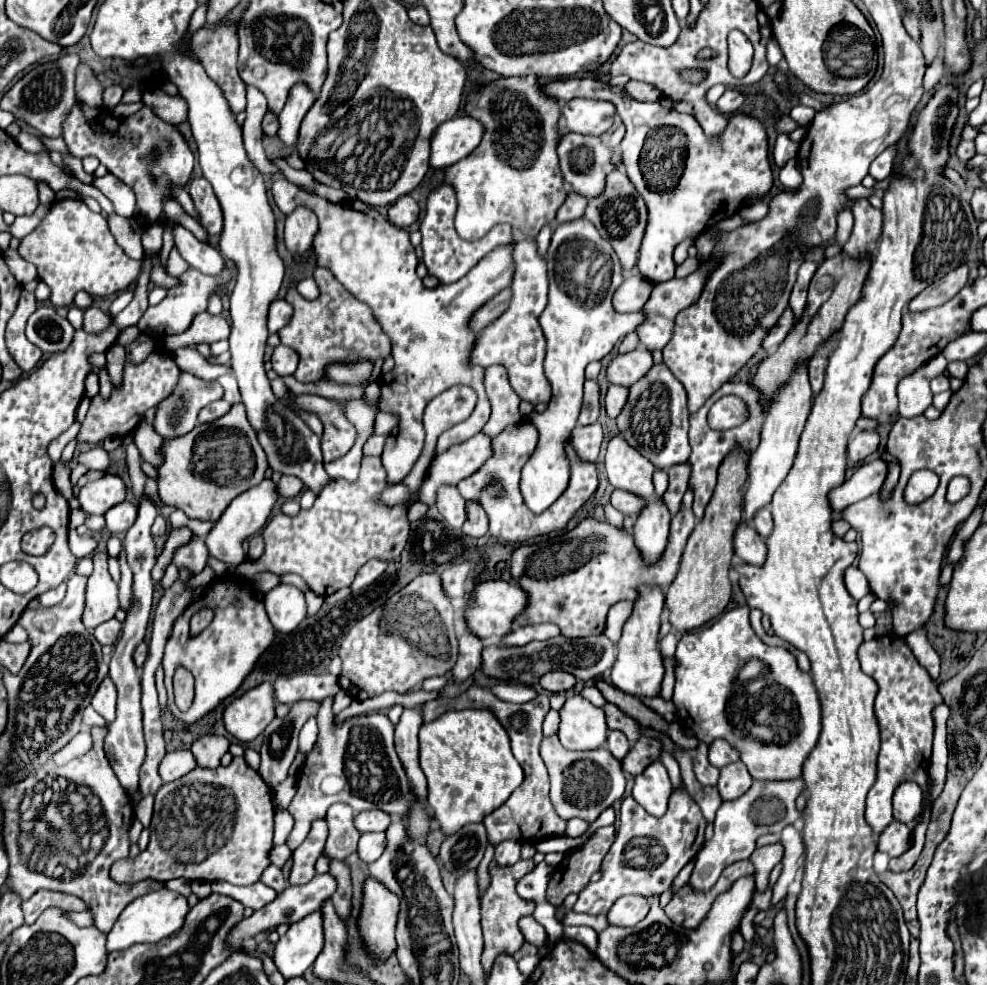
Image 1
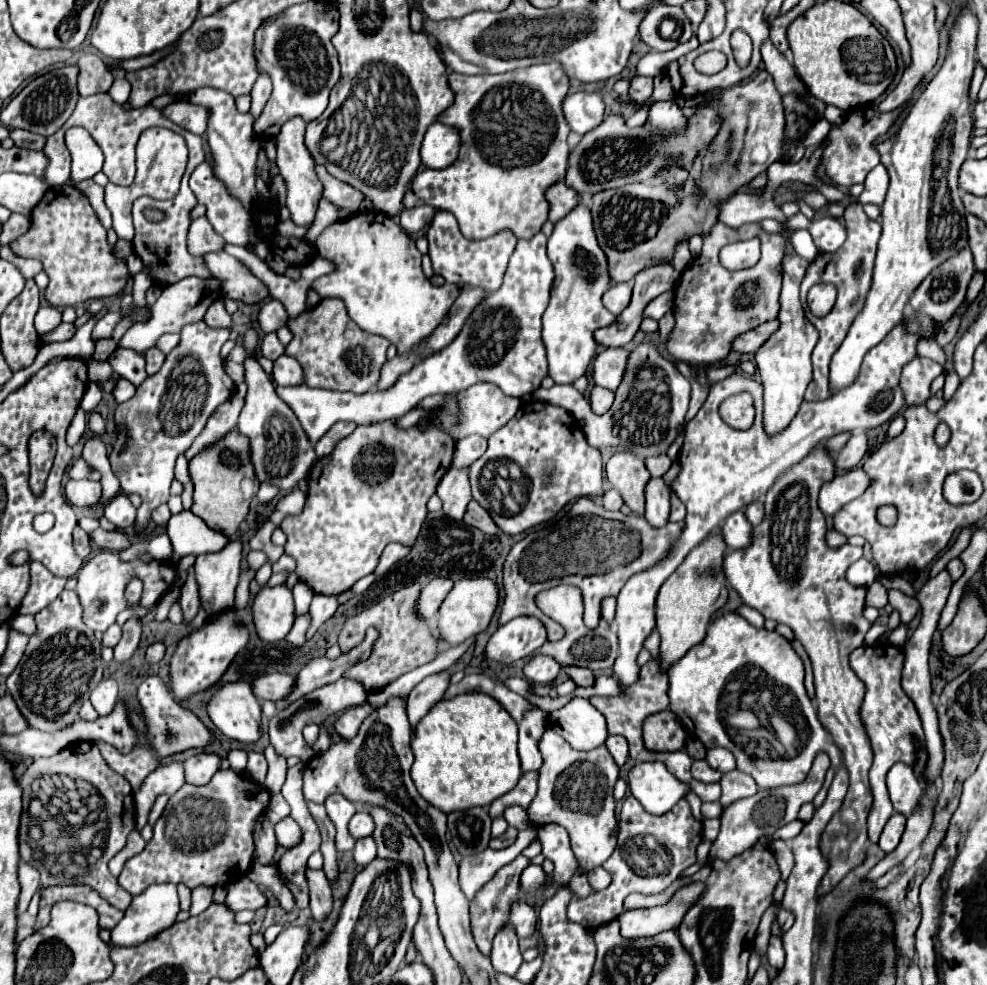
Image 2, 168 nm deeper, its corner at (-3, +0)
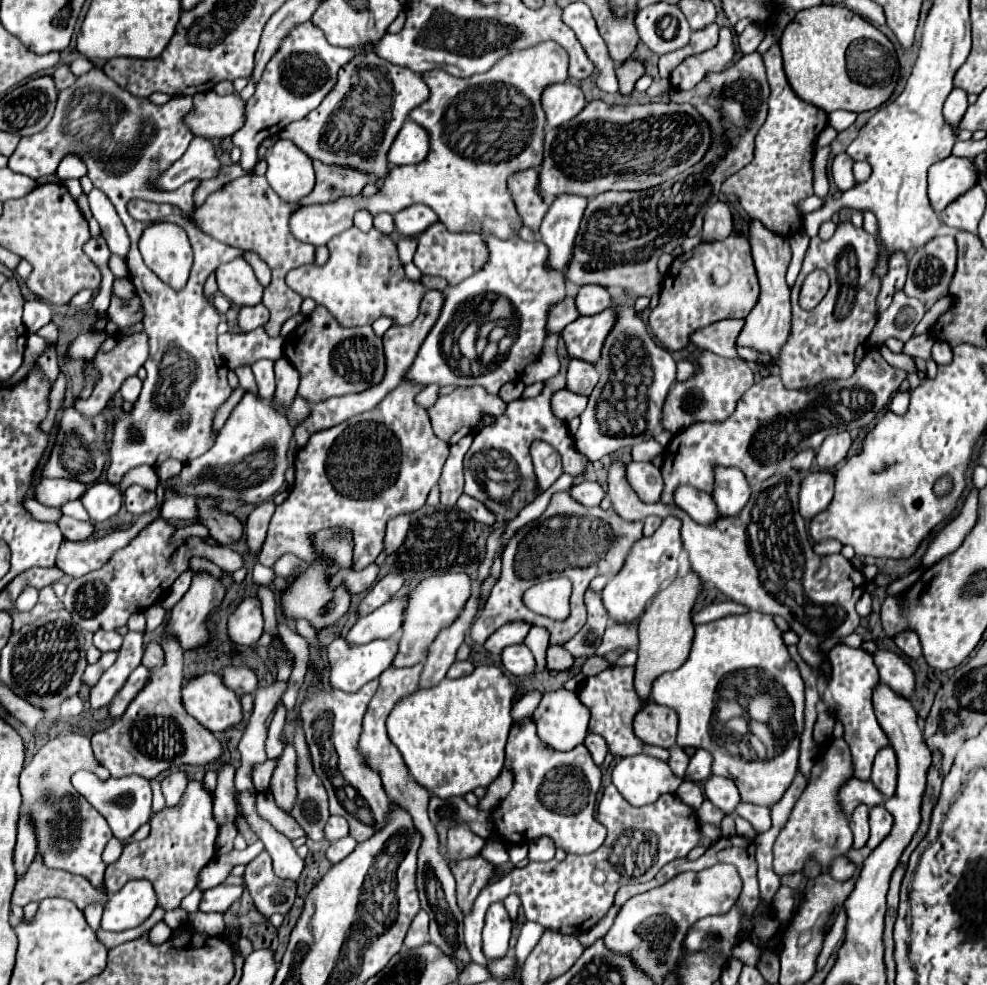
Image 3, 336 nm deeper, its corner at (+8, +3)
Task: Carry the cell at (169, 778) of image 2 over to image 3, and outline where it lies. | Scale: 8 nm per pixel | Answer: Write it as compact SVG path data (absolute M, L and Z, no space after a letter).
M77 771L71 777L71 783L75 791L85 797L109 823L113 835L119 841L129 839L141 825L145 825L151 819L151 787L149 781L139 777L139 775L129 775L129 777L109 777L107 781L101 781L97 775L89 771Z

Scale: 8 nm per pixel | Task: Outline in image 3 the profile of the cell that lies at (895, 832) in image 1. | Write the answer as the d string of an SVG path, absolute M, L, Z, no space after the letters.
M875 805L869 809L869 825L871 825L871 835L867 841L869 849L875 849L891 831L893 817L883 805Z

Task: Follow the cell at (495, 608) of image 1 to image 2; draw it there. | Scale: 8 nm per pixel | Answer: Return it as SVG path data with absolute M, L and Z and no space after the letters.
M490 578L458 580L440 606L440 620L438 620L440 636L450 646L454 646L458 642L464 642L468 638L482 634L490 626L490 620L492 620L492 616L498 608L498 602L500 602L500 596L498 596L498 586L496 586L494 580L490 580Z

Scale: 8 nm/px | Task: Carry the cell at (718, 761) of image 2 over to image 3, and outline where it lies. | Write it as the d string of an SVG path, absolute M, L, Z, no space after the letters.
M699 749L691 761L689 761L689 767L687 767L687 773L685 773L685 781L707 781L711 777L711 753L705 751L705 749Z

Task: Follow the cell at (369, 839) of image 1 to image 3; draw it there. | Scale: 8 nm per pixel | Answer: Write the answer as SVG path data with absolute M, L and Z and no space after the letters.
M343 837L343 839L339 839L339 841L335 841L335 843L331 843L331 845L327 847L325 857L327 857L331 863L337 863L337 861L345 859L345 857L355 849L355 845L357 845L357 841L355 841L353 837Z

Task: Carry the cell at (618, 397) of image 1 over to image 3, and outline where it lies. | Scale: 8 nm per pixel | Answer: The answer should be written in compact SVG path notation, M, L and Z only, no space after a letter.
M559 389L551 399L553 413L565 423L571 421L573 417L579 417L581 411L585 409L585 405L587 405L585 395L577 395L577 393L571 393L567 389Z

